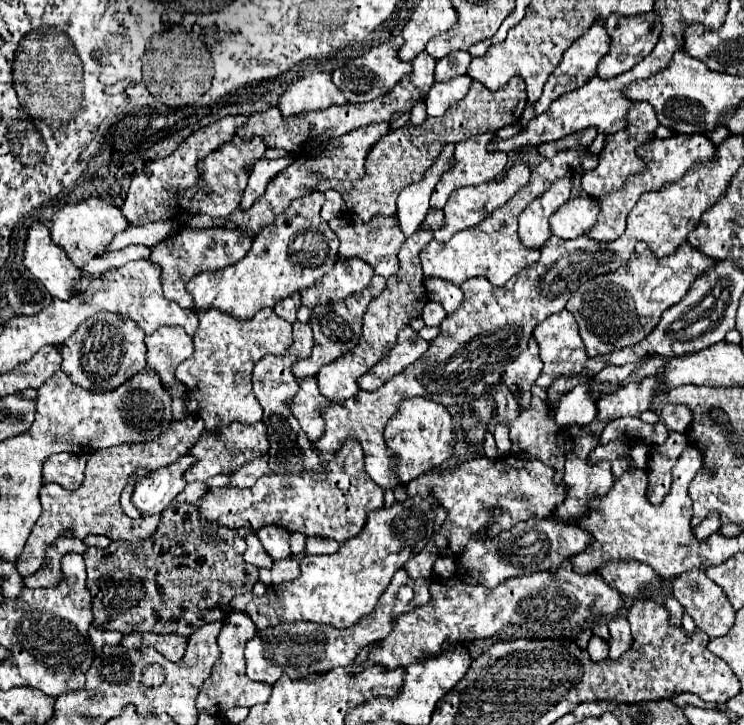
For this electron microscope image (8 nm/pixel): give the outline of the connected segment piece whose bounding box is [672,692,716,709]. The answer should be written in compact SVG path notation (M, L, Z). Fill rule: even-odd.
M684 692L678 695L675 695L672 698L672 702L682 708L686 705L694 705L696 707L704 708L704 709L712 709L716 708L716 704L712 707L712 702L704 702L702 699L700 699L696 694Z

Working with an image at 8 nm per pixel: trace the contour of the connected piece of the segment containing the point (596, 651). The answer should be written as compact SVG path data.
M592 635L590 643L588 643L588 653L592 661L600 661L608 657L608 643L604 639L600 639L598 635Z

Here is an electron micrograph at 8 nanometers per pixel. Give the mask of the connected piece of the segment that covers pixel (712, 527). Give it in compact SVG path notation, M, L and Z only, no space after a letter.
M708 515L698 527L694 527L694 537L698 541L706 541L712 533L716 533L720 529L720 523L718 523L718 515Z

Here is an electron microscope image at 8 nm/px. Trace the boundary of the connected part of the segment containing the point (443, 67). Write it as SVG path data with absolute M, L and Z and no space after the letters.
M454 51L454 53L446 55L442 61L436 63L436 73L434 73L436 81L448 83L458 75L466 75L470 61L472 61L472 57L466 51Z

